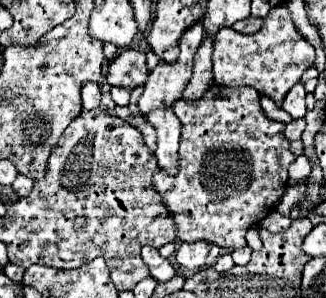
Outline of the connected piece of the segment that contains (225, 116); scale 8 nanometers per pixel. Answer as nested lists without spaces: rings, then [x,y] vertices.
[[[215,84],[195,102],[181,98],[173,104],[173,112],[181,120],[181,168],[177,176],[167,176],[163,170],[157,170],[153,186],[173,212],[173,220],[183,242],[209,240],[227,250],[243,248],[247,246],[245,232],[273,212],[283,196],[287,166],[295,160],[295,156],[289,152],[289,142],[283,136],[285,124],[269,120],[261,110],[259,98],[259,92],[249,86],[225,88]]]

